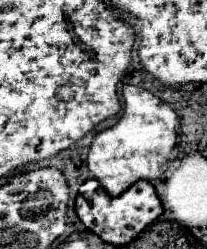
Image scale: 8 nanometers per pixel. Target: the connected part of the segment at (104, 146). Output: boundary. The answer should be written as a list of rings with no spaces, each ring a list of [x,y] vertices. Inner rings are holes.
[[[123,86],[125,110],[115,126],[97,132],[89,148],[87,166],[91,174],[103,184],[103,188],[117,196],[125,192],[137,180],[155,180],[159,178],[169,162],[177,156],[177,136],[179,136],[179,116],[171,106],[151,92],[139,86]]]

